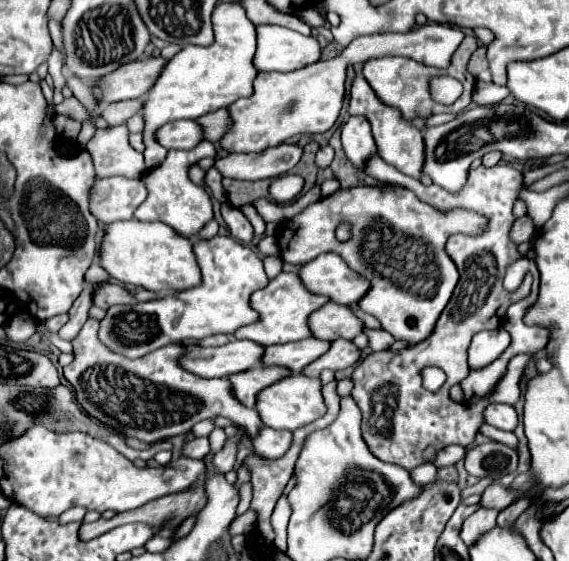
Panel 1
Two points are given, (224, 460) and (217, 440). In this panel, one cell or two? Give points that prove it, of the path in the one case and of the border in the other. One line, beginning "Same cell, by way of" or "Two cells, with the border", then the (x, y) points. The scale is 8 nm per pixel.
Two cells, with the border (210, 465), (212, 457), (214, 457), (214, 455), (219, 450), (222, 450), (224, 448), (227, 438)

